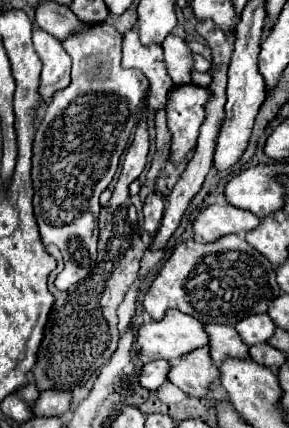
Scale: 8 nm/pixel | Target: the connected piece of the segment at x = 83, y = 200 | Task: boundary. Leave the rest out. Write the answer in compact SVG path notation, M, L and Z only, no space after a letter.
M101 22L95 24L87 32L79 32L63 42L63 48L71 56L71 84L65 90L59 90L53 96L53 102L45 108L45 114L37 126L35 140L33 140L33 206L35 218L39 224L43 244L59 246L65 268L57 274L55 286L59 290L69 290L73 284L83 280L97 262L97 216L99 216L99 194L109 186L113 174L119 164L119 156L123 154L133 124L137 116L137 106L145 98L149 80L143 72L125 70L121 68L121 34Z

